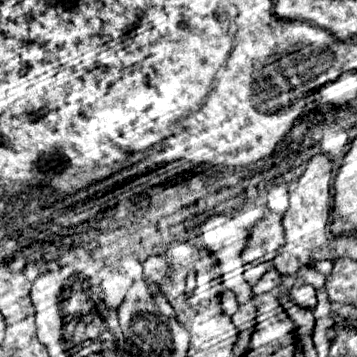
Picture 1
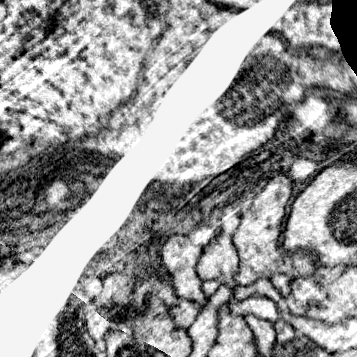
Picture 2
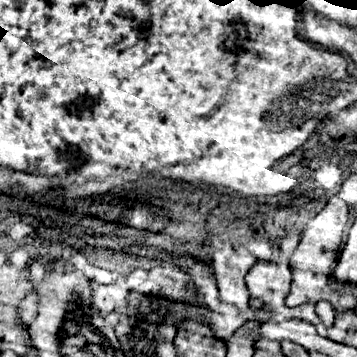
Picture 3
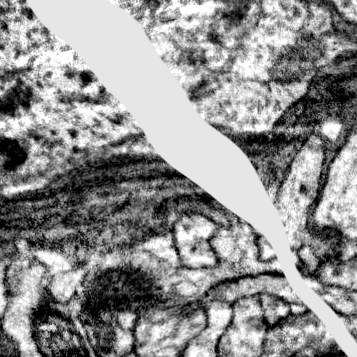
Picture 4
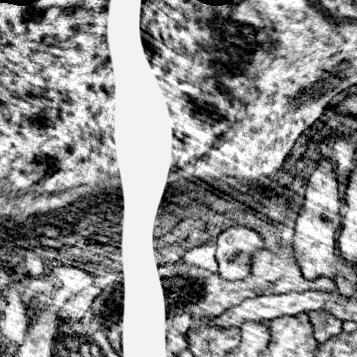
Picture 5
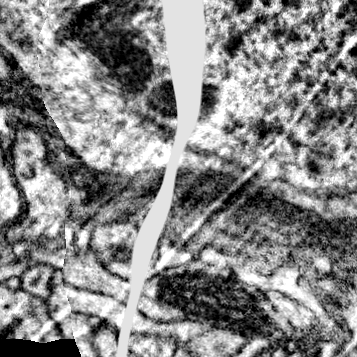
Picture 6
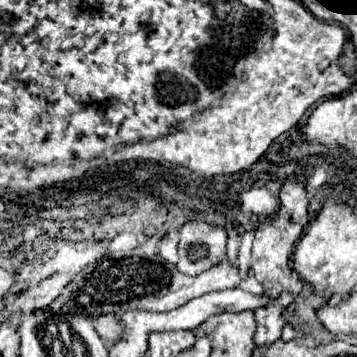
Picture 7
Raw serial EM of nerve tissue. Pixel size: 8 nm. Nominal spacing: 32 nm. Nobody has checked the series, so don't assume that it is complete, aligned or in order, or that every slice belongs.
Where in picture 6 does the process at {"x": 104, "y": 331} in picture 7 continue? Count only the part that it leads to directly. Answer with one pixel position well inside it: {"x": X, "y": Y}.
{"x": 217, "y": 344}

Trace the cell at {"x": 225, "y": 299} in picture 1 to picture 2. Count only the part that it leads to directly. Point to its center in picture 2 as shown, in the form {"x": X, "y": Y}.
{"x": 185, "y": 312}

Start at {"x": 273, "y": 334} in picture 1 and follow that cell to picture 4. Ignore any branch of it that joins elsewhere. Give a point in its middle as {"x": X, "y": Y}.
{"x": 242, "y": 345}

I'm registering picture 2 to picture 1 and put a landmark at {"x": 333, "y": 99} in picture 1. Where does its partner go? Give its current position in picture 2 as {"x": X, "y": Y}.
{"x": 304, "y": 125}

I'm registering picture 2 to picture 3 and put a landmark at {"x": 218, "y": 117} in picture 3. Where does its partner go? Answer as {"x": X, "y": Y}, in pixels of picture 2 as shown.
{"x": 143, "y": 99}

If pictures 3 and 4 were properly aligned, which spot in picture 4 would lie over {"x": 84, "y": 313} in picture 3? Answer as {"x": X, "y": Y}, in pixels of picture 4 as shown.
{"x": 51, "y": 299}

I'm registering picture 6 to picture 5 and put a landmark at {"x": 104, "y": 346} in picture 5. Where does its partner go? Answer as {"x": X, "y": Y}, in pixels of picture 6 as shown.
{"x": 250, "y": 350}

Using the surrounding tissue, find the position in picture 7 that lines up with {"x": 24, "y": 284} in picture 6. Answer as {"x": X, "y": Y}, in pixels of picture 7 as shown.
{"x": 277, "y": 332}

